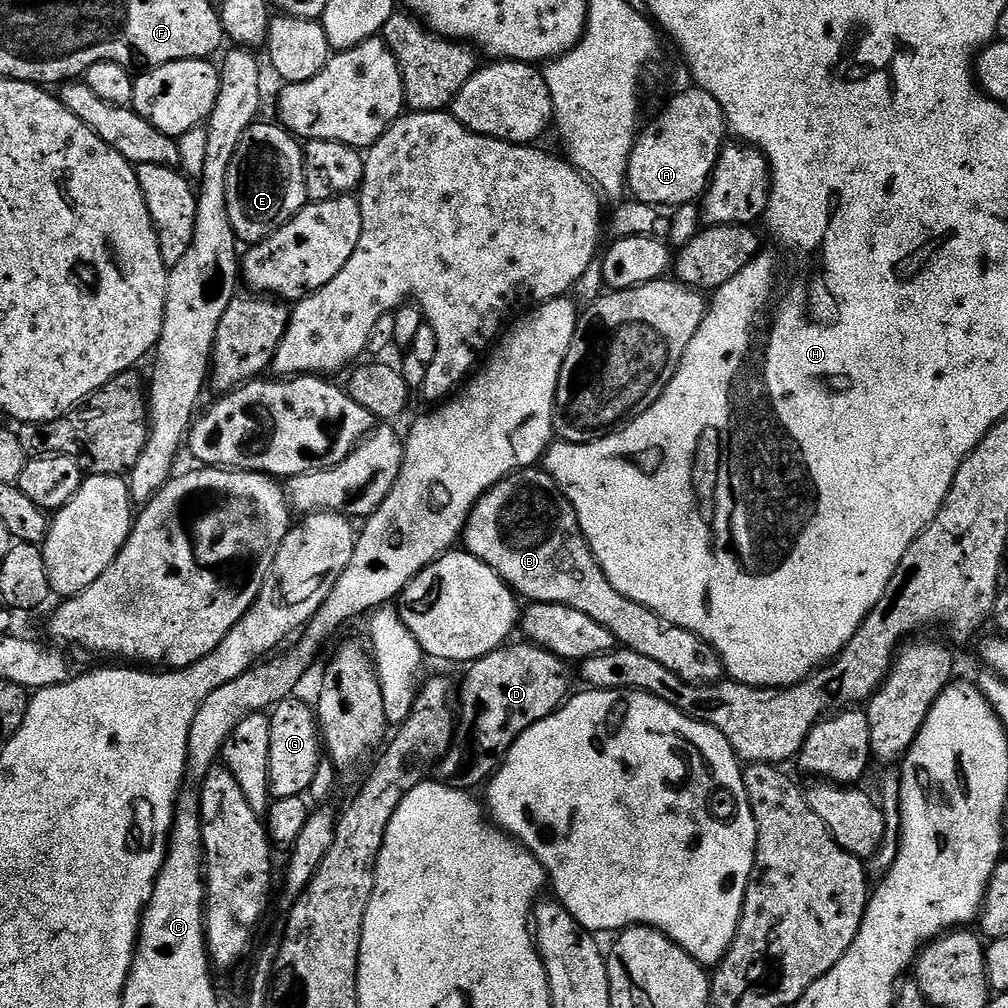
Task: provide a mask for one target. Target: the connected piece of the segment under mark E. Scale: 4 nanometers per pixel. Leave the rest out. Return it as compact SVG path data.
M257 122L238 142L238 154L234 154L234 162L230 162L228 185L226 186L226 202L230 214L230 226L234 226L237 241L251 246L274 234L286 222L293 220L309 203L304 177L304 149L301 141L293 136L287 128L279 123L263 124Z

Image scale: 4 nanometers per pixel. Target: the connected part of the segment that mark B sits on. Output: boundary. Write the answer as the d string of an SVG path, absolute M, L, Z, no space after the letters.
M543 467L521 468L520 471L510 473L502 482L495 484L477 502L468 516L462 537L462 548L463 551L474 554L474 558L486 562L490 570L494 570L512 587L517 597L538 604L570 606L570 610L578 610L581 614L586 614L586 618L594 618L598 626L606 626L606 630L614 634L617 645L659 662L661 666L666 666L666 670L678 674L678 678L686 682L714 684L725 679L726 673L720 655L702 638L698 638L698 634L690 634L690 630L665 624L658 614L642 606L638 600L626 598L618 594L614 586L610 586L602 566L596 561L592 547L588 545L584 532L580 529L580 520L576 516L574 506L564 497L564 491L558 486L558 482L554 482L554 478L545 472Z

